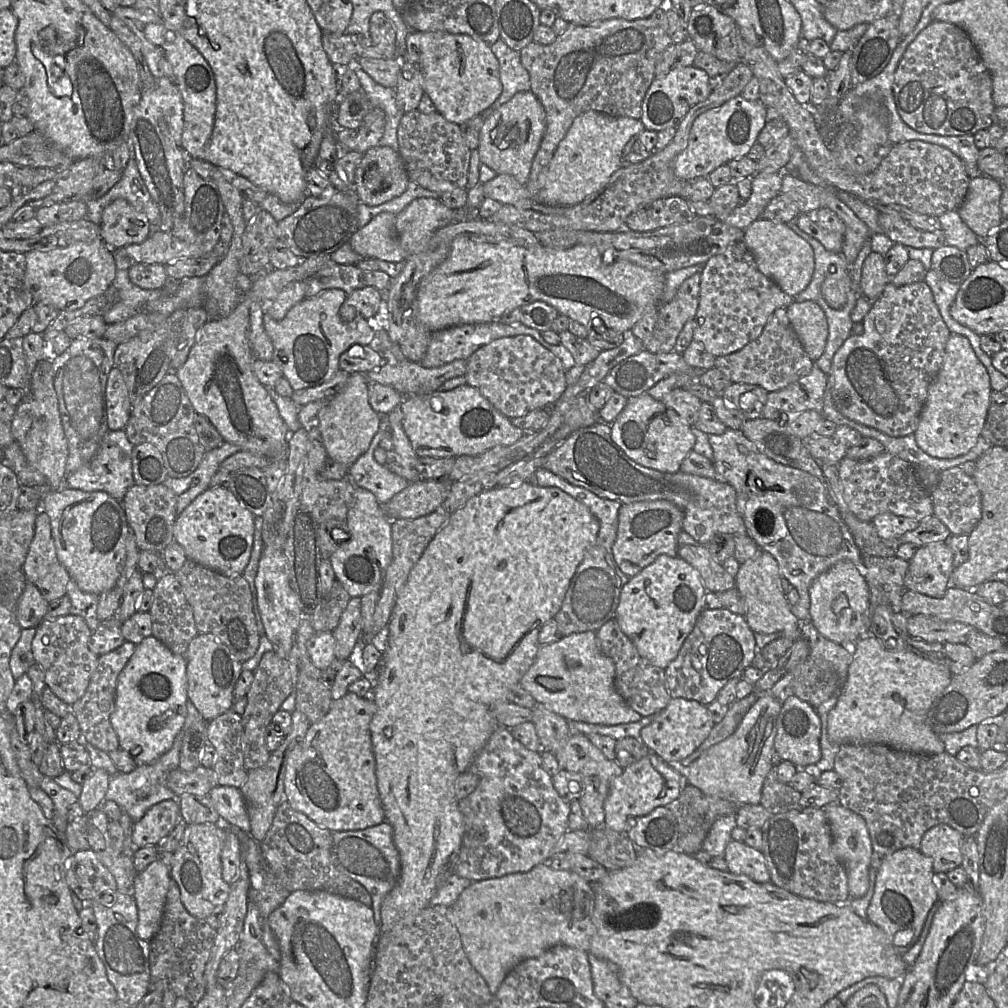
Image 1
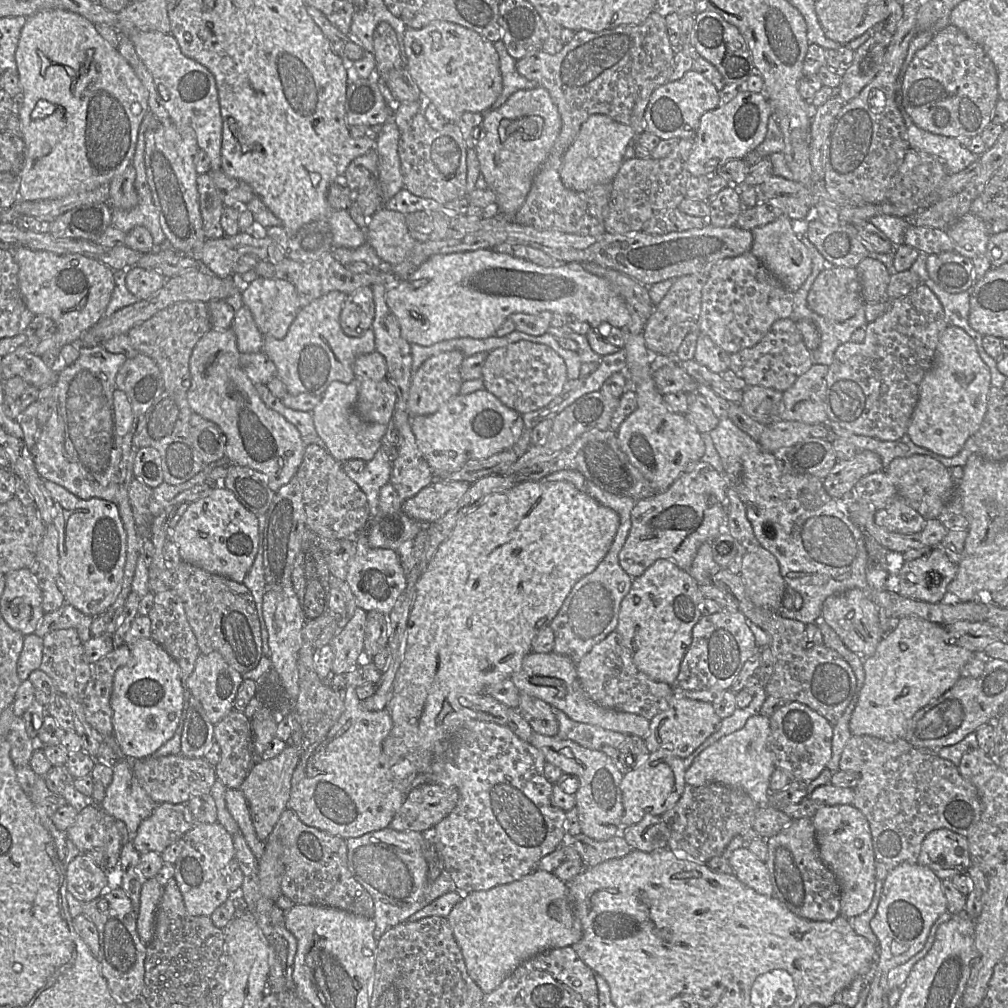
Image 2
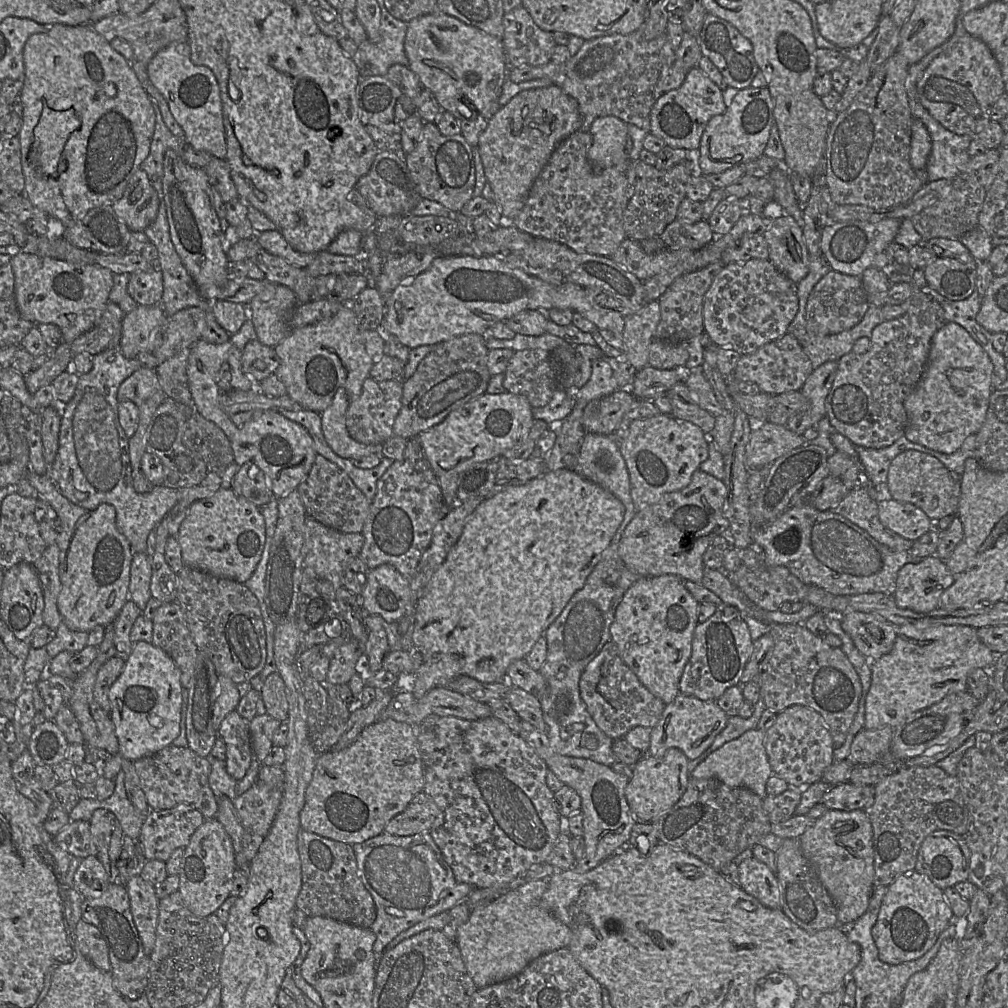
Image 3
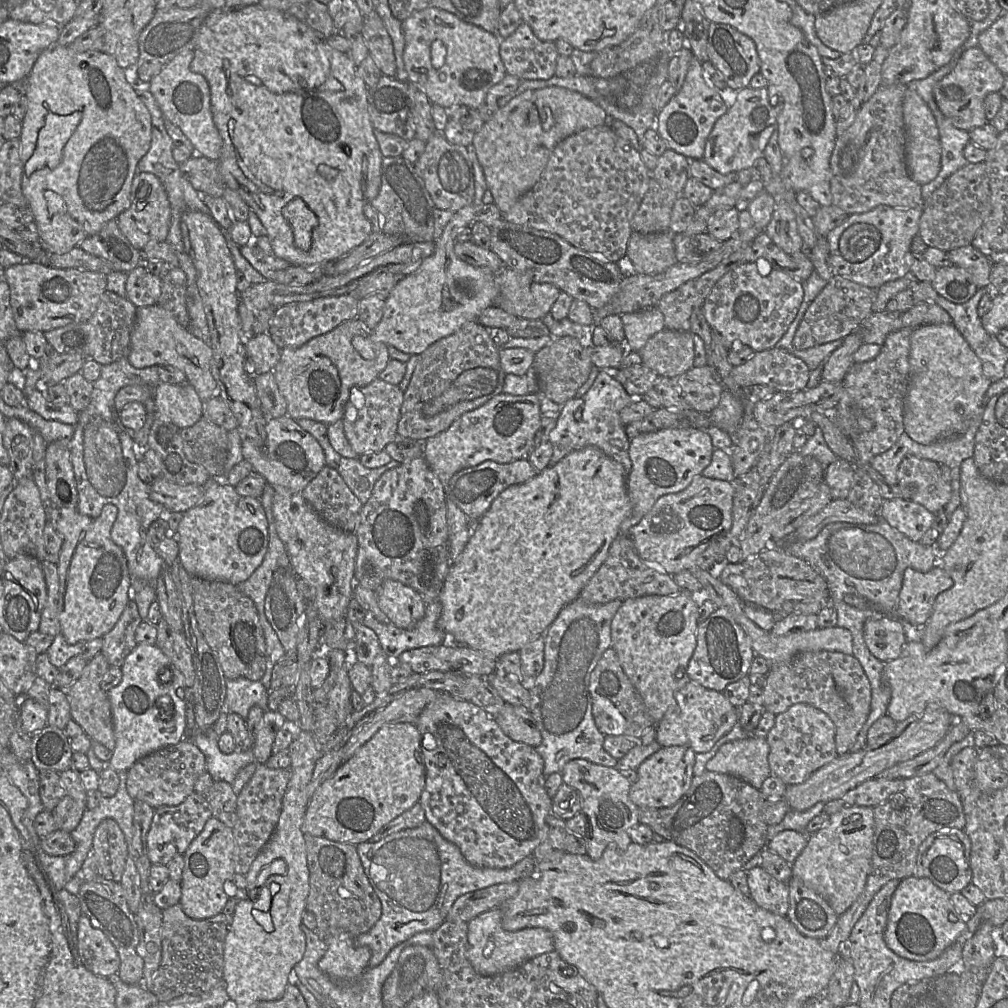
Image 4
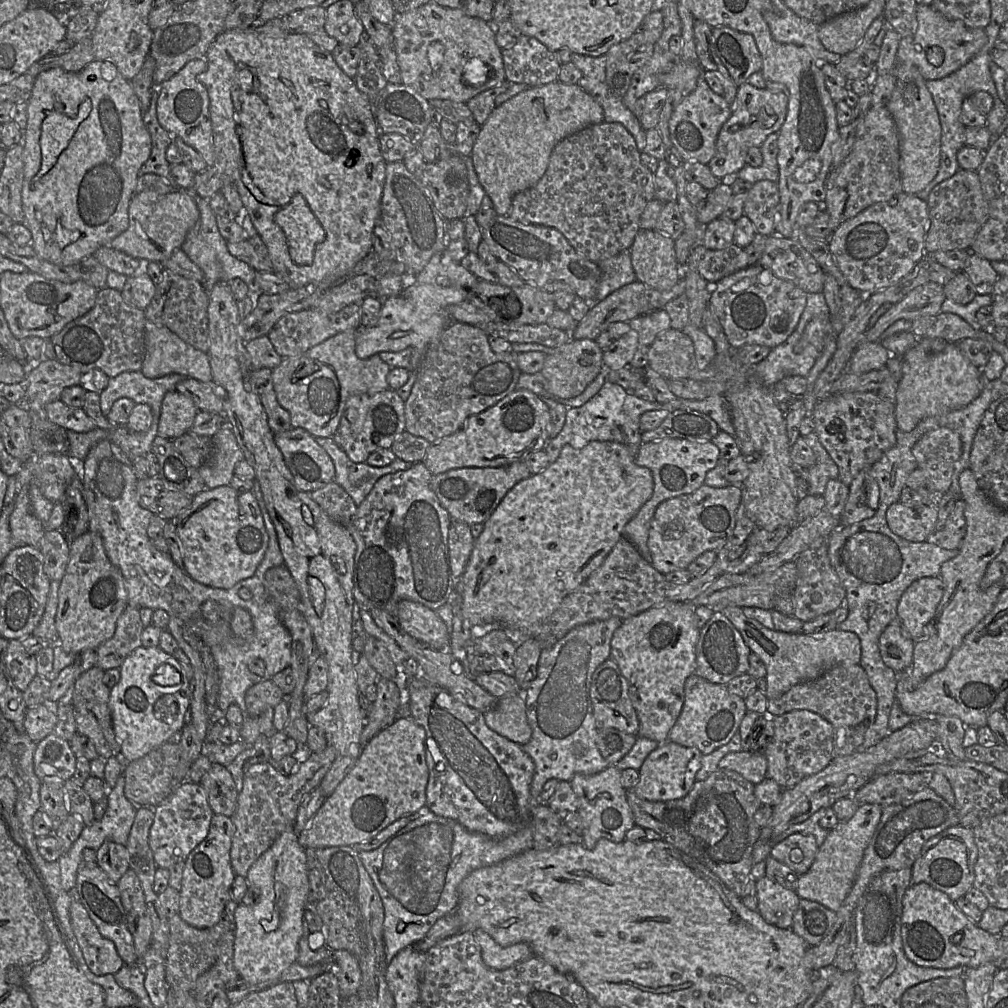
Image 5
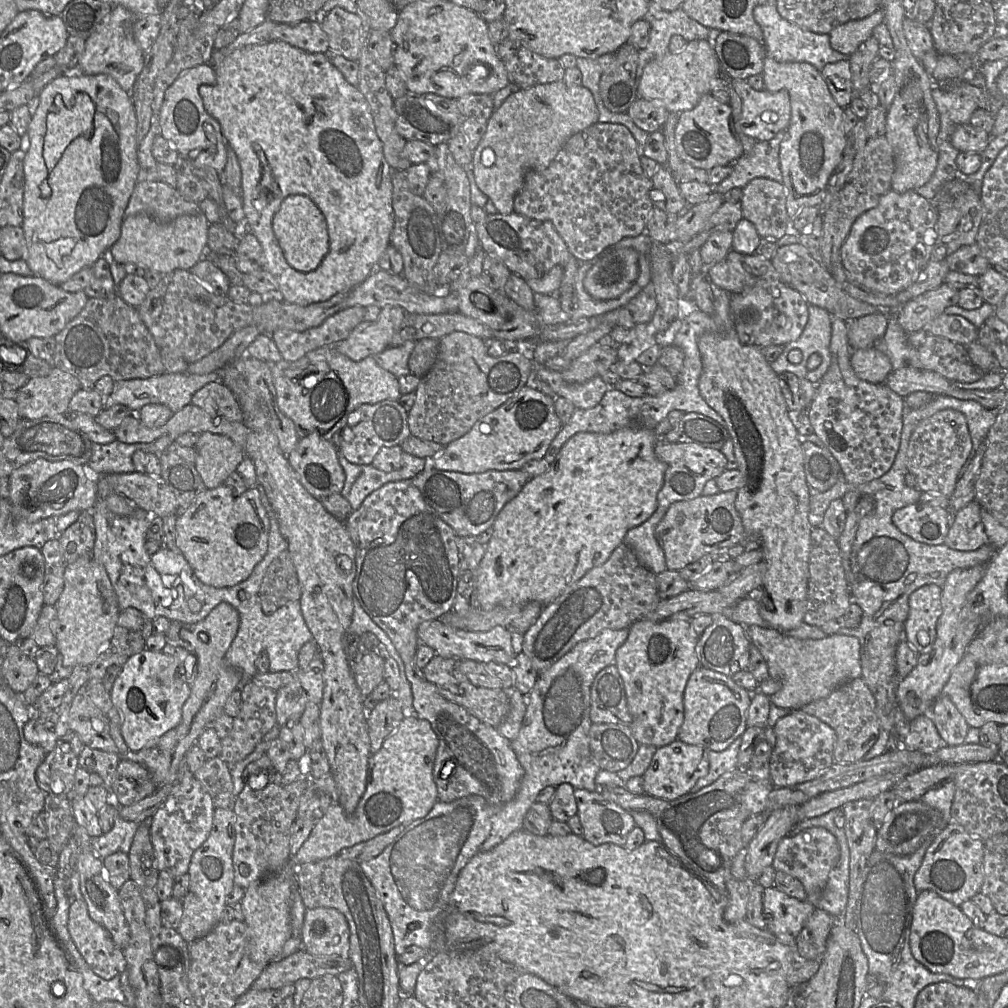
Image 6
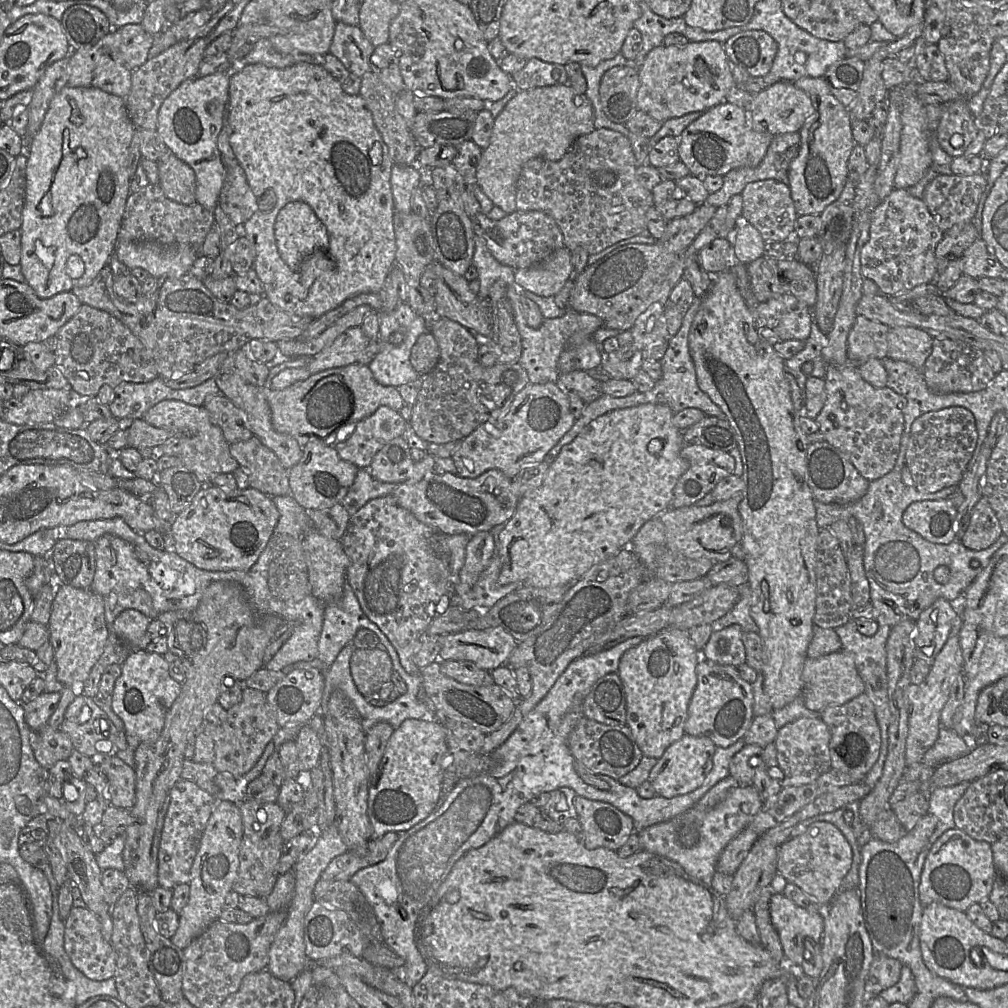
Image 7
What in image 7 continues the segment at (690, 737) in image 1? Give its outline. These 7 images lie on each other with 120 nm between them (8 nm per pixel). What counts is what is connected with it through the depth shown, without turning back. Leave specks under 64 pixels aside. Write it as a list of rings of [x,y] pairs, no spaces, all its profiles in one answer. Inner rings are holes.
[[[701,660],[696,667],[697,685],[688,706],[685,734],[707,737],[717,747],[727,748],[743,739],[753,718],[752,684],[745,681],[734,666]]]

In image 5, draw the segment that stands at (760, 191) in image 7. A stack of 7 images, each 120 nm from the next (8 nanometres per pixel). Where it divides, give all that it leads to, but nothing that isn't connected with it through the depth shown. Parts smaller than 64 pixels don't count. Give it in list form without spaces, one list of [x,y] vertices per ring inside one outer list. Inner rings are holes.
[[[760,180],[747,190],[747,194],[743,214],[751,220],[757,232],[773,235],[780,204],[778,184]]]

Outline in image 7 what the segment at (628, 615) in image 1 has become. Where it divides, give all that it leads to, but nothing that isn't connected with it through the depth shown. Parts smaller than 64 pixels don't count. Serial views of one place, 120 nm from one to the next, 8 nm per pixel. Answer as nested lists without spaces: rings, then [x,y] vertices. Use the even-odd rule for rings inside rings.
[[[666,628],[646,637],[640,644],[622,655],[618,675],[626,693],[626,725],[644,756],[659,759],[670,745],[684,736],[688,706],[697,685],[696,667],[700,661],[701,653],[690,638],[690,631],[674,628]]]

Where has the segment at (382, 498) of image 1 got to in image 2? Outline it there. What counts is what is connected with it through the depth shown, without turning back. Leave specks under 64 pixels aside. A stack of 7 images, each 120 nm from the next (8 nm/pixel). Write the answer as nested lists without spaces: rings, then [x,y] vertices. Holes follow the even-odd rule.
[[[379,448],[362,470],[354,471],[346,466],[342,466],[342,469],[365,493],[370,508],[370,517],[375,515],[379,504],[380,489],[390,479],[392,463]]]

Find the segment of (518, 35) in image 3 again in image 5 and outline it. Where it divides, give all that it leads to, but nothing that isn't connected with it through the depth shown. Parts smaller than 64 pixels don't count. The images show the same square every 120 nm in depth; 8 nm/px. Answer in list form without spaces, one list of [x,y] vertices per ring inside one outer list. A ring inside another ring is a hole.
[[[521,34],[518,41],[501,51],[506,80],[510,83],[526,84],[529,87],[541,86],[558,80],[561,62],[558,51],[551,51],[535,37]]]

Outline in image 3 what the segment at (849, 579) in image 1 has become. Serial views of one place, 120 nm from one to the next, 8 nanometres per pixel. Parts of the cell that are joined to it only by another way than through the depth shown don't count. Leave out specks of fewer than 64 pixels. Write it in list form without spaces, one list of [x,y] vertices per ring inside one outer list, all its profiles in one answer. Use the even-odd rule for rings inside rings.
[[[848,611],[841,614],[840,618],[842,629],[871,661],[879,659],[893,648],[897,627],[880,615]]]

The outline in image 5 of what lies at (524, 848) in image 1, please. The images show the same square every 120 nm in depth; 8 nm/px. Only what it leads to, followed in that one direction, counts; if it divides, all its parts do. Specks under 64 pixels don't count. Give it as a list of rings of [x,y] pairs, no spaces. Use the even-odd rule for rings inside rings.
[[[424,677],[409,678],[411,717],[426,732],[426,763],[429,779],[426,787],[426,808],[438,816],[459,822],[470,832],[502,838],[530,824],[531,794],[535,765],[522,746],[489,728],[484,713],[464,704],[447,689],[430,683]]]

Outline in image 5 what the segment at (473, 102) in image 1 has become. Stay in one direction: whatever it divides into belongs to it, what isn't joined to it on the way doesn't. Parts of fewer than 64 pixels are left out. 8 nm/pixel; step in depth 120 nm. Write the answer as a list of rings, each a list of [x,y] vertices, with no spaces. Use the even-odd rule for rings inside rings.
[[[428,2],[402,14],[396,12],[396,19],[391,25],[391,29],[402,84],[413,88],[427,101],[439,99],[466,103],[476,95],[506,80],[501,53],[502,49],[496,43],[495,26],[480,18],[469,16],[460,9],[444,7],[435,2]],[[474,58],[483,61],[490,70],[489,79],[479,86],[466,83],[462,77],[464,65],[468,60]]]

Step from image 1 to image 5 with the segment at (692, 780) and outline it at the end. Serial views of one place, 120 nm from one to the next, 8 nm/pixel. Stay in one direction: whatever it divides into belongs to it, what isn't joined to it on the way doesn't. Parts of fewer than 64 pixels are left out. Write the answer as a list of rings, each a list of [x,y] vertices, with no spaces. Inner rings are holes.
[[[739,751],[725,755],[719,762],[719,770],[731,770],[739,773],[754,785],[767,776],[767,758],[764,752]]]

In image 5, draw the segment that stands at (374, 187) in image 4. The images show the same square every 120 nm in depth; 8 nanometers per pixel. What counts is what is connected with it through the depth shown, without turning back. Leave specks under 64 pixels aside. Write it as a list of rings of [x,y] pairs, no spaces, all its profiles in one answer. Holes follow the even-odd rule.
[[[249,27],[245,30],[223,30],[208,48],[205,59],[207,69],[198,74],[196,80],[203,84],[208,92],[215,160],[212,166],[208,166],[204,171],[195,174],[192,187],[193,194],[209,199],[214,193],[221,191],[225,183],[233,183],[242,200],[243,211],[248,213],[257,234],[267,247],[273,272],[286,281],[290,289],[301,288],[310,283],[318,283],[324,279],[349,278],[354,274],[355,267],[366,259],[373,250],[373,229],[376,222],[380,220],[381,197],[385,182],[387,162],[380,151],[380,130],[368,99],[359,91],[354,79],[347,76],[336,64],[331,52],[316,45],[306,34],[264,35],[255,27]],[[296,193],[300,193],[304,197],[326,234],[325,240],[315,247],[313,262],[305,266],[297,265],[292,261],[286,236],[274,220],[275,213],[288,204]]]

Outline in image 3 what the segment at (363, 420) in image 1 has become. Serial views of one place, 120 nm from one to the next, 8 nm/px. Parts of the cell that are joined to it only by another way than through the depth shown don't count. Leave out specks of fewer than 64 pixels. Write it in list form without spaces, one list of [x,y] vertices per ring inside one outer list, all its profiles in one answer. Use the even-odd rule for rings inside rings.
[[[339,388],[331,404],[321,413],[321,427],[330,448],[340,457],[357,459],[371,454],[382,454],[382,444],[363,444],[355,441],[346,427],[346,412],[350,400],[344,388]]]

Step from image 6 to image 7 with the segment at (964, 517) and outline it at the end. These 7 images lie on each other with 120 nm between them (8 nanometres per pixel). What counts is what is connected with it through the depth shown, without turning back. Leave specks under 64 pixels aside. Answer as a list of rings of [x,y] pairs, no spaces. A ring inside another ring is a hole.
[[[982,497],[972,511],[960,542],[970,550],[981,551],[990,547],[1001,535],[999,520],[988,500]]]

